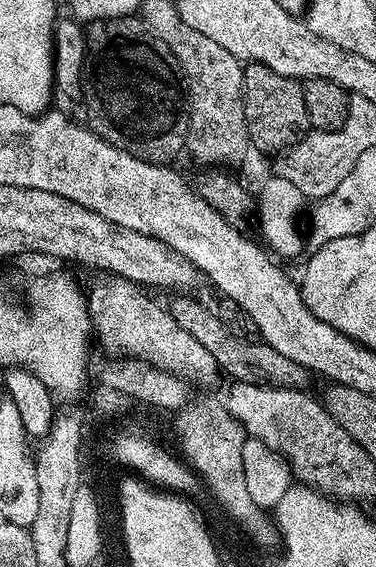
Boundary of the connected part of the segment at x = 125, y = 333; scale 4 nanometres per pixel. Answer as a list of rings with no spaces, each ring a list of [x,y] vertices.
[[[105,276],[102,282],[93,286],[93,295],[88,295],[89,317],[92,329],[105,342],[117,342],[122,355],[133,360],[157,366],[169,374],[184,378],[186,383],[209,382],[218,377],[219,371],[215,360],[211,360],[211,352],[195,340],[195,336],[183,332],[179,324],[169,315],[168,309],[161,306],[153,298],[148,298],[146,291],[136,282],[128,282],[125,278]]]

